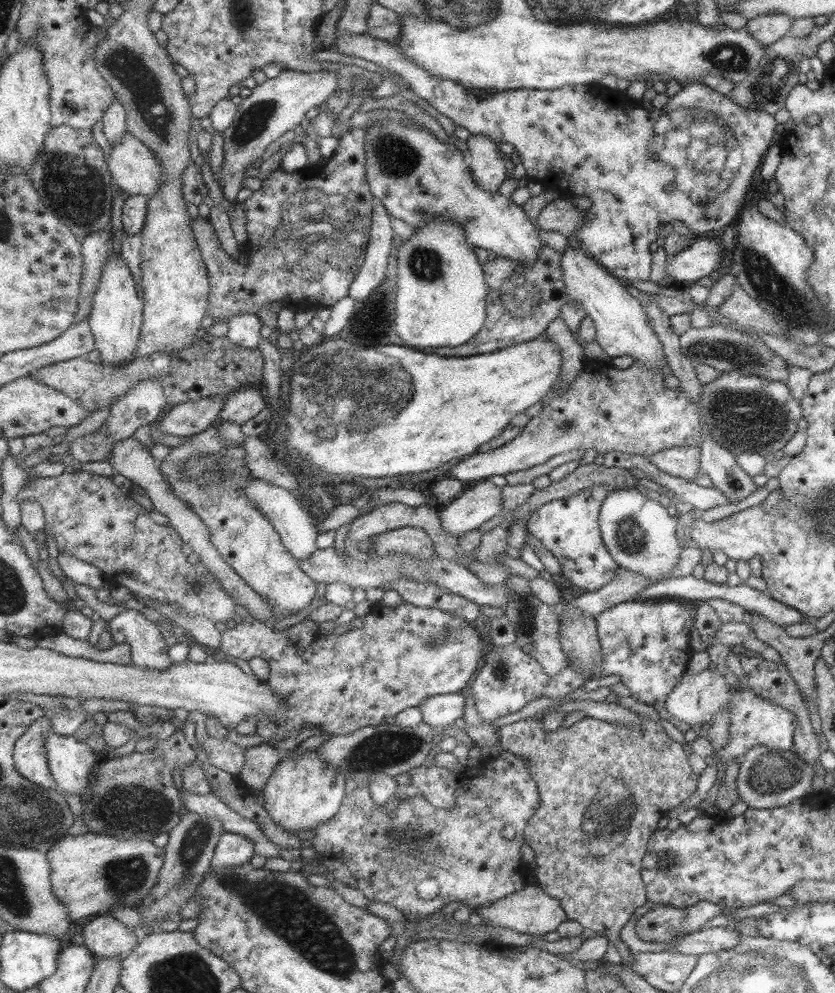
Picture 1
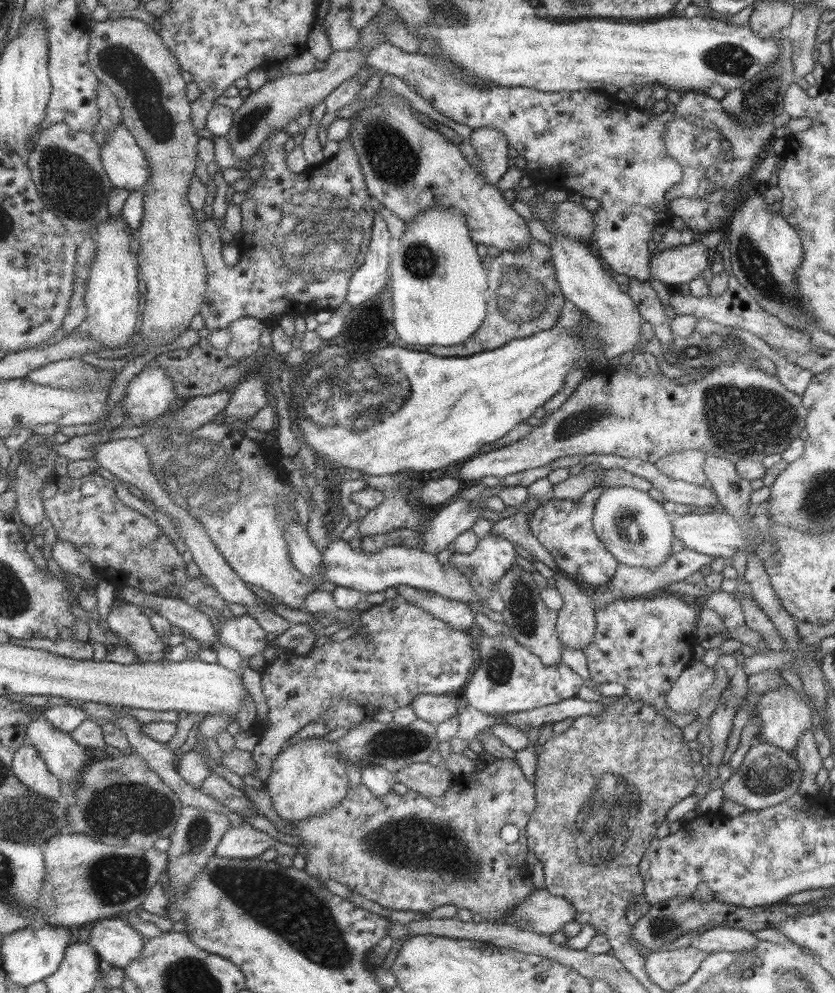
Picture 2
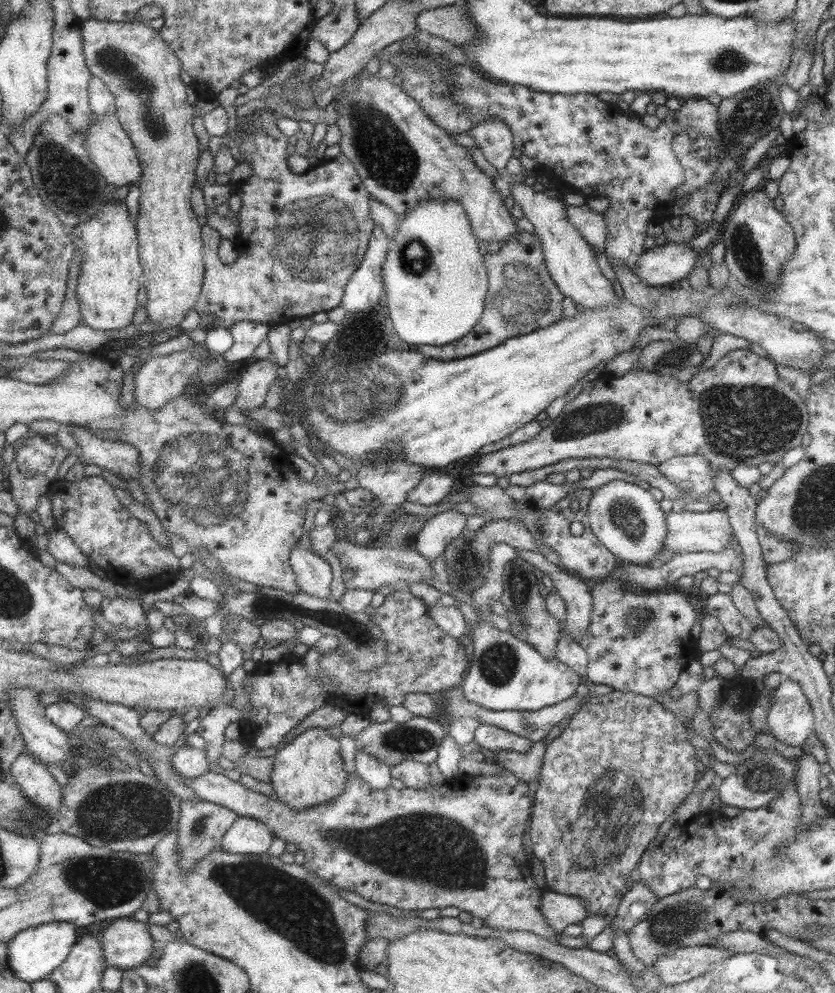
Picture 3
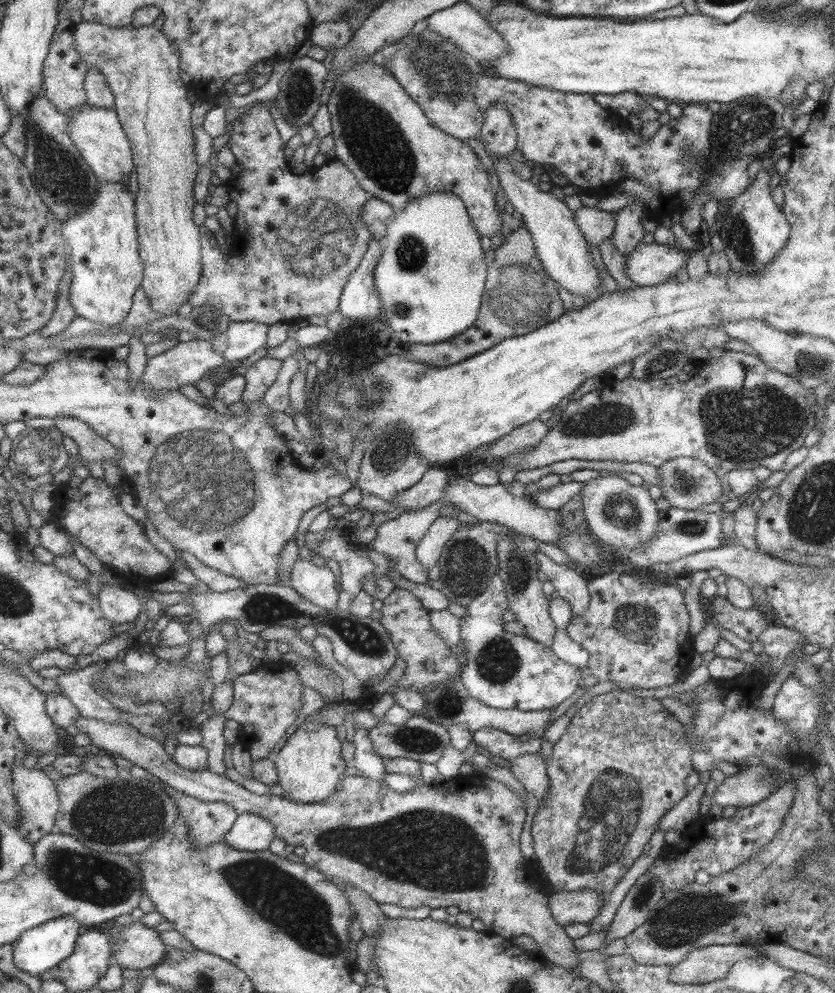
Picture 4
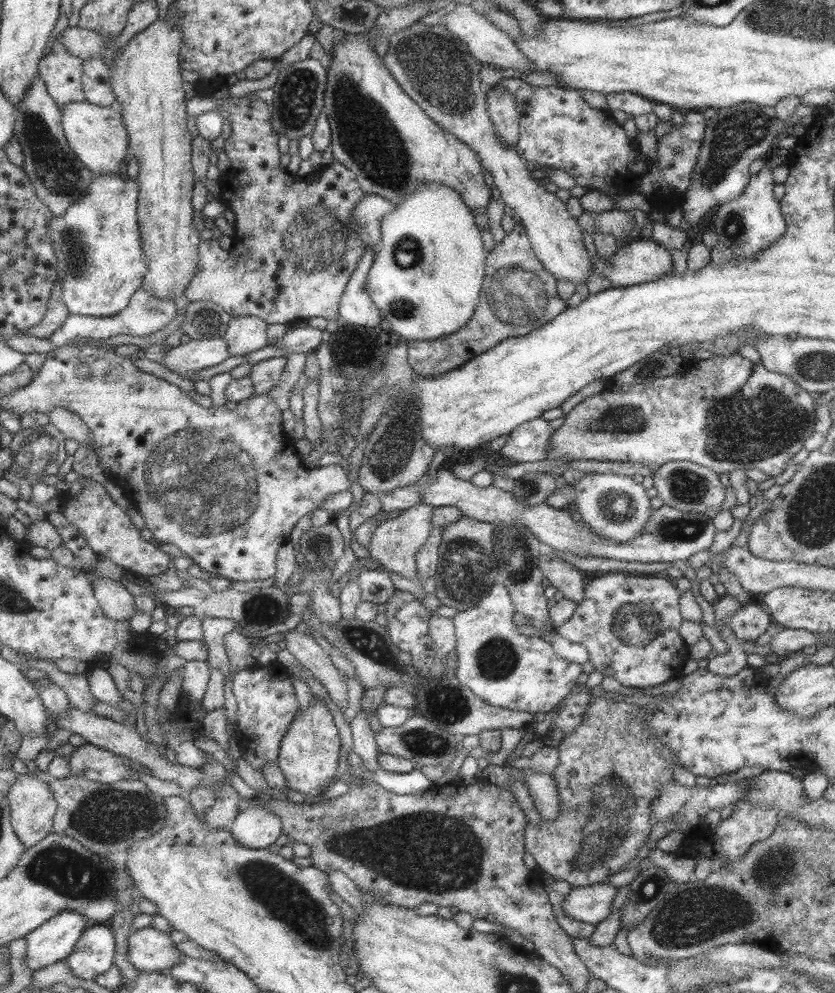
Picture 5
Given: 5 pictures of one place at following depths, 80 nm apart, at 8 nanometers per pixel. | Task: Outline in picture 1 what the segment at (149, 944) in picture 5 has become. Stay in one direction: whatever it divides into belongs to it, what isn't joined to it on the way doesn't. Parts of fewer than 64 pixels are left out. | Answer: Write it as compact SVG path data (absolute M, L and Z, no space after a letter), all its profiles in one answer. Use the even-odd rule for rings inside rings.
M99 916L83 928L85 946L98 957L129 958L141 941L140 934L111 916Z

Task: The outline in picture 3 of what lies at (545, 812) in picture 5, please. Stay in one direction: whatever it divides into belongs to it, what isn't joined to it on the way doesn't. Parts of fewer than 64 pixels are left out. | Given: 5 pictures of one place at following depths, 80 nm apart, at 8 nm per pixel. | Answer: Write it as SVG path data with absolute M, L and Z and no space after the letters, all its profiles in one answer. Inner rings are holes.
M543 740L532 743L532 747L527 752L511 752L507 750L496 750L495 761L505 770L509 770L511 774L517 775L523 782L540 780L540 768L542 767L542 759L544 758L545 746Z

